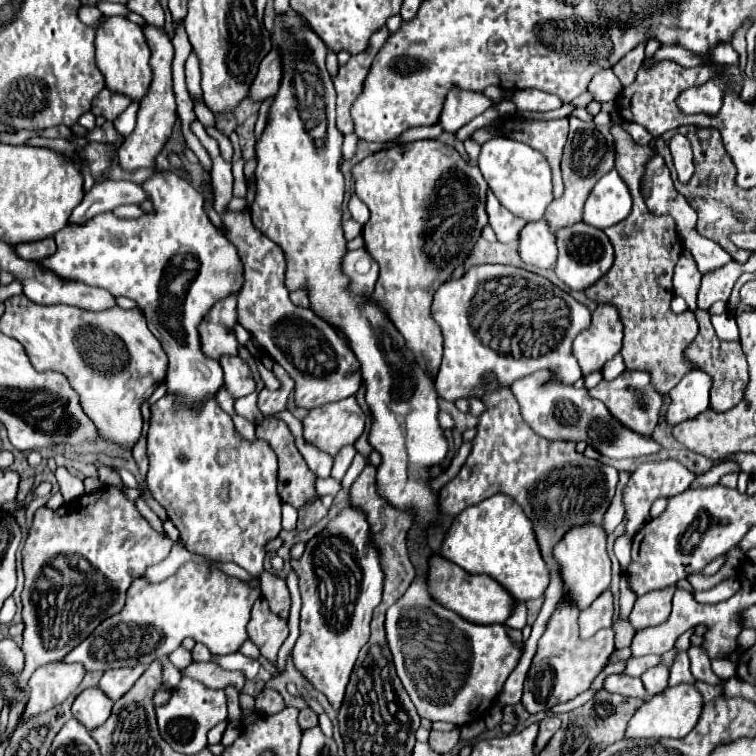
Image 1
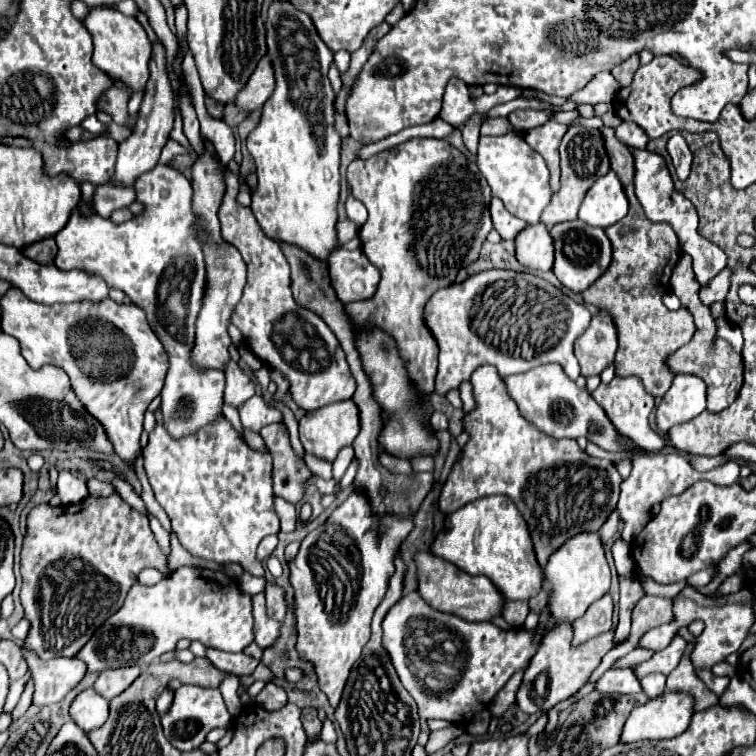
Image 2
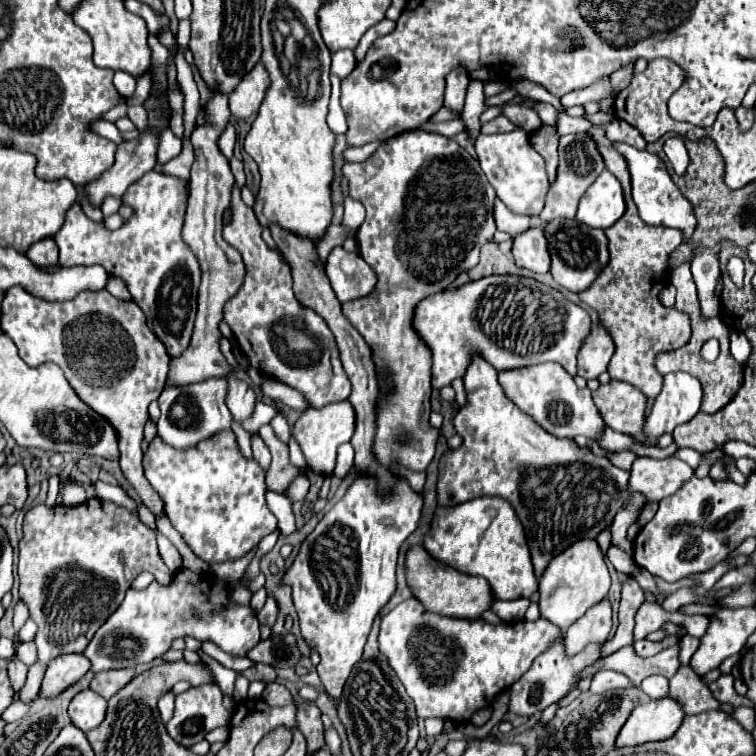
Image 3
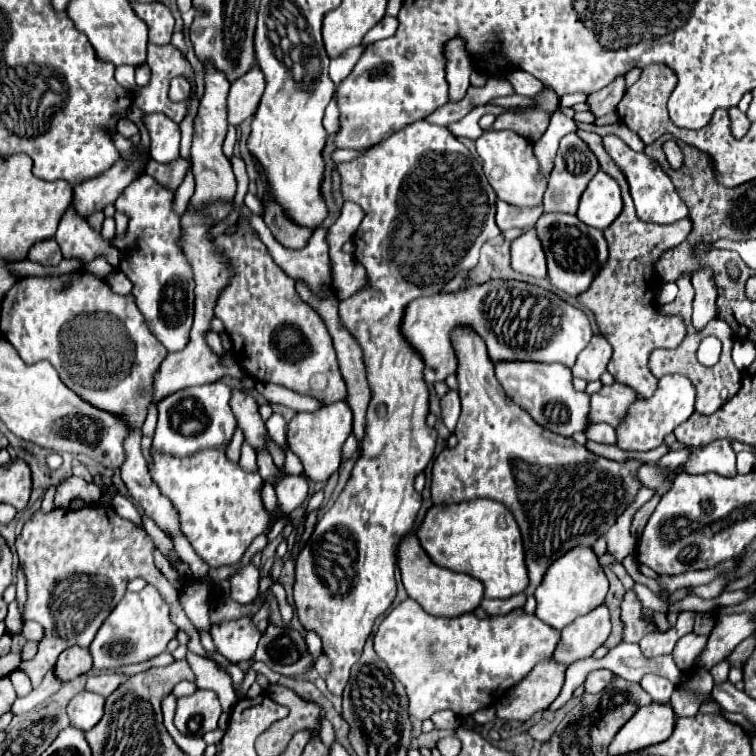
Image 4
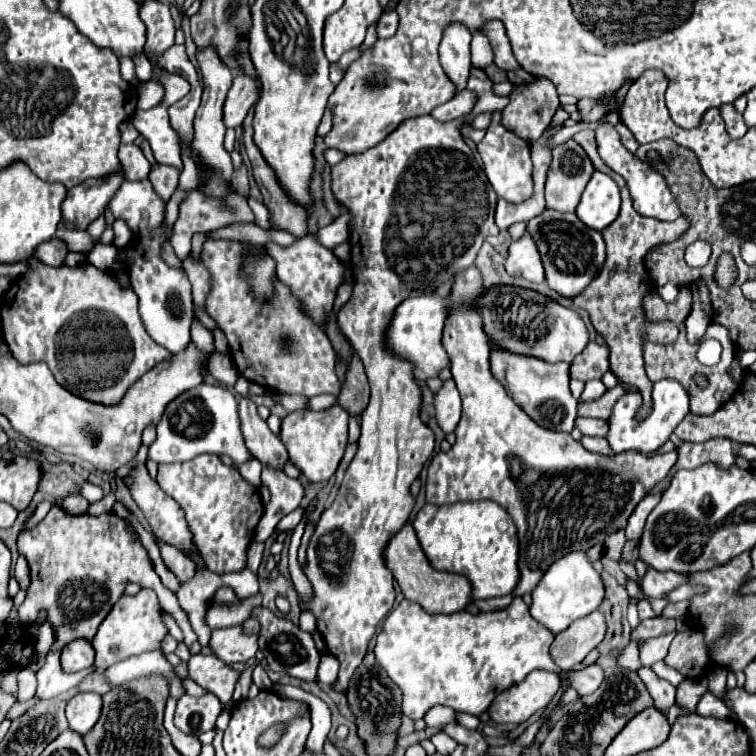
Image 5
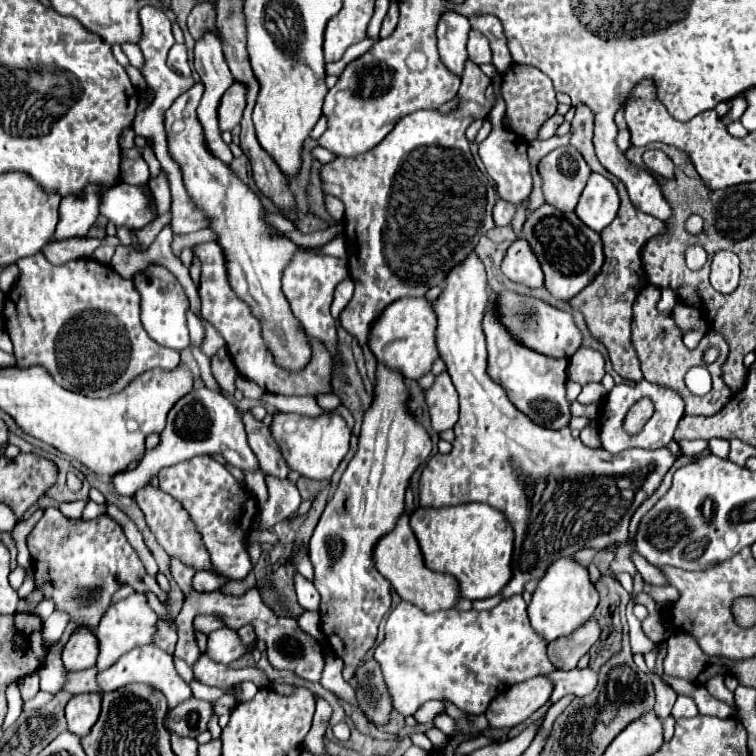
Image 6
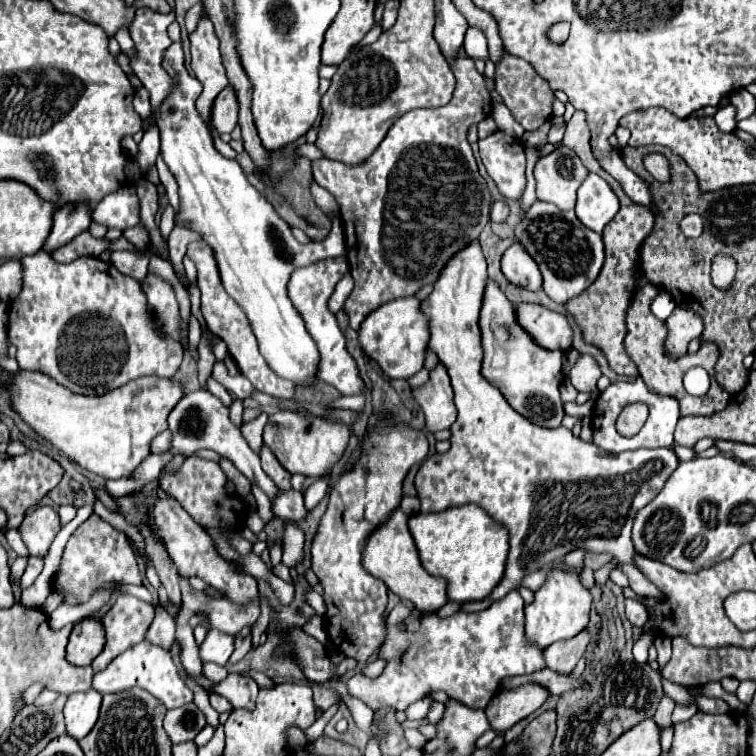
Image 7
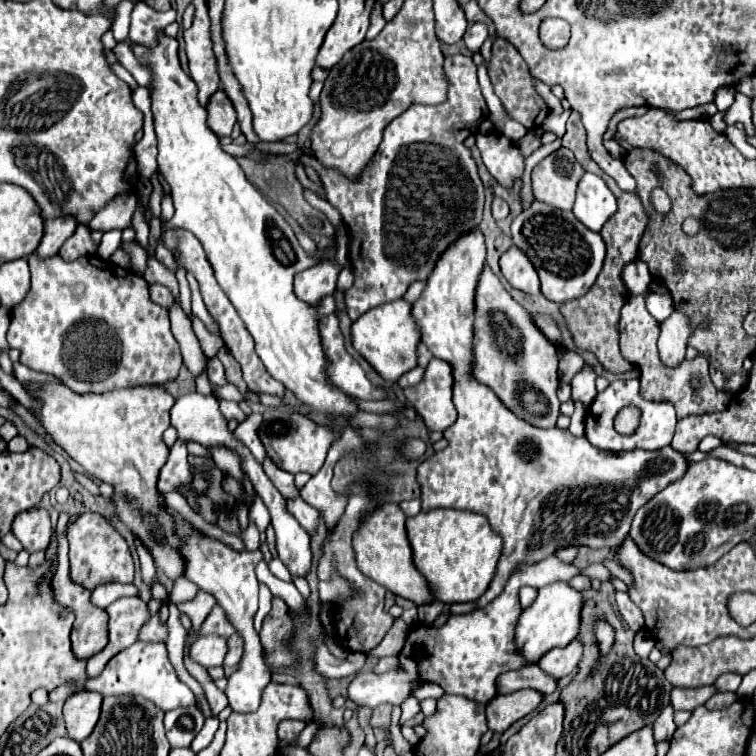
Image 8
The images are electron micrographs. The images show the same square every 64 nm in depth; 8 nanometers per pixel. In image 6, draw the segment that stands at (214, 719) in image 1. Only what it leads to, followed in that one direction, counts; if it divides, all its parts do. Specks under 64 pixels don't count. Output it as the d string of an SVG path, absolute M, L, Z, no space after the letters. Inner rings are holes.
M190 698L186 700L186 704L178 704L170 710L170 728L180 736L196 738L200 732L206 730L212 714L212 702Z

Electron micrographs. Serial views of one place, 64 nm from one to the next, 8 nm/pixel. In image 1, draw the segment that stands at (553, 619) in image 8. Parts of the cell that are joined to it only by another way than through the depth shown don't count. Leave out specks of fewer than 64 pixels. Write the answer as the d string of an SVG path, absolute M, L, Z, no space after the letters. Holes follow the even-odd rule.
M580 524L580 528L570 528L556 544L554 556L562 564L564 588L580 610L590 606L610 586L612 562L606 552L606 530L600 524Z

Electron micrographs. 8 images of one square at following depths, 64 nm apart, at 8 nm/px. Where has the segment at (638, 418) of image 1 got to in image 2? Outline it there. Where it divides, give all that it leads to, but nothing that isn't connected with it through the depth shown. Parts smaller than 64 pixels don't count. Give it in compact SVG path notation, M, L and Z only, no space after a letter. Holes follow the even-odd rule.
M616 376L610 384L600 384L594 392L592 392L592 398L604 406L608 418L618 426L618 432L624 432L624 436L632 438L636 444L640 444L642 448L646 450L660 450L664 448L664 438L658 436L652 428L650 428L650 414L656 406L656 400L652 394L648 394L642 386L642 380L640 378L622 378L622 376Z

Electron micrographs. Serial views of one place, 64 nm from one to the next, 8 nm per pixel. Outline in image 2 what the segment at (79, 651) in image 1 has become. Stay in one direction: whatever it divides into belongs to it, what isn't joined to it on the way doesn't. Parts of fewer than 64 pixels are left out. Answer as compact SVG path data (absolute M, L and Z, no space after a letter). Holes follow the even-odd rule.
M184 566L154 586L136 582L124 606L94 632L92 640L80 648L76 658L84 660L90 672L122 666L146 668L152 660L176 650L182 638L200 640L206 648L222 652L242 652L254 640L250 606L252 596L242 592L234 578L212 572L212 580L208 580L200 568Z

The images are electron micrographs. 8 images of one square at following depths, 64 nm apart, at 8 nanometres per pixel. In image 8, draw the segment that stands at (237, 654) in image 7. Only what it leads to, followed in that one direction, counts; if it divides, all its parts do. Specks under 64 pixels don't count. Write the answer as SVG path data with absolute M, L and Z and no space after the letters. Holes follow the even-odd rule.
M234 634L232 638L228 638L228 652L224 658L223 666L232 668L236 666L242 656L244 650L244 640L240 634Z

